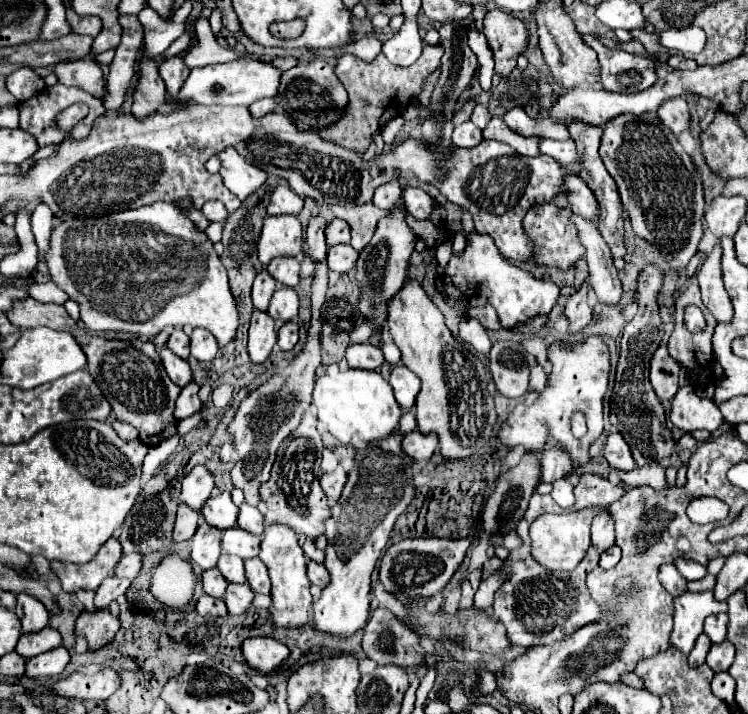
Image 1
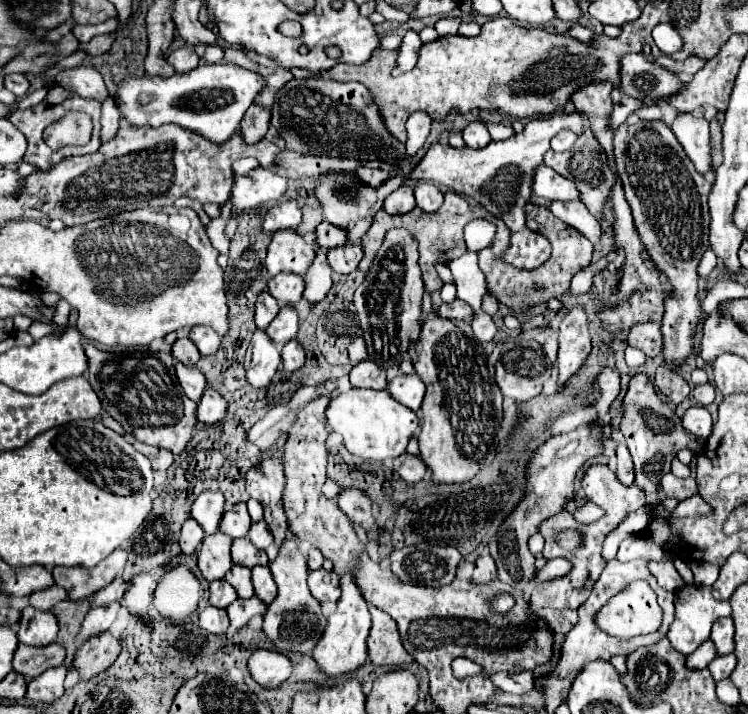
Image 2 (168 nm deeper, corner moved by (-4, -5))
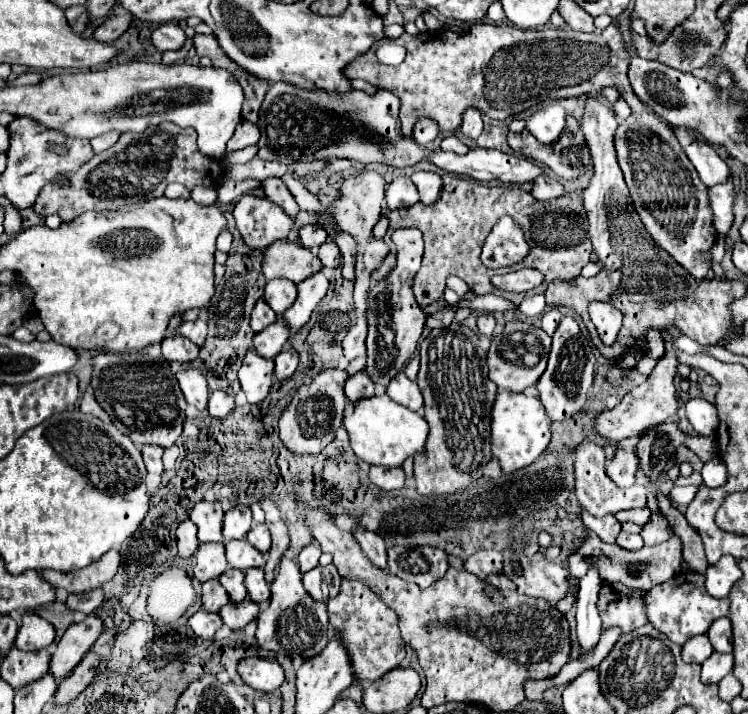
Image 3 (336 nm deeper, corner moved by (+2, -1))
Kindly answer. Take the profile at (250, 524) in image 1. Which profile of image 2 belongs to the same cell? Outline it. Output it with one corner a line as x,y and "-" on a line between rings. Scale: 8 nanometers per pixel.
260,519
260,521
254,521
254,523
250,525
248,539
250,539
258,549
266,549
266,547
272,543
272,533
270,533
268,525

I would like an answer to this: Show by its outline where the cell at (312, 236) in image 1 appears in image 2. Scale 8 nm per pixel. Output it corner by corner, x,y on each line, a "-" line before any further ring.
316,249
316,259
312,261
310,269
304,275
306,281
306,289
304,289
304,297
310,301
310,305
320,303
328,289
332,287
332,269
326,261
326,251
324,249

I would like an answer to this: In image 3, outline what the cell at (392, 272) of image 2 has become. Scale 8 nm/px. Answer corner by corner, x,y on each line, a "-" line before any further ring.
398,229
392,235
392,241
396,243
398,249
398,263
392,269
390,277
384,281
378,281
372,289
370,289
370,305
368,305
368,339
366,339
366,347
368,347
368,365
366,365
366,373
368,377
376,383
376,385
388,385
388,381
392,381
392,377
396,377
396,373
400,373
404,369
404,365
408,363
408,359
414,355
424,323
428,319
428,315
418,307
414,293
412,293
412,279
416,275
416,271
420,269
420,261
422,261
422,253
424,253
424,241
422,241
422,233
420,229

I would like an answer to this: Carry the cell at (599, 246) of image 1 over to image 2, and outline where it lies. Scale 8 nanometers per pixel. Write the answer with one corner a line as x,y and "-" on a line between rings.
554,201
550,205
550,211
572,229
578,229
578,233
582,233
592,245
600,243
600,235
602,235
600,223
594,221
594,217
586,209
586,205
582,205
582,201
568,201
568,203

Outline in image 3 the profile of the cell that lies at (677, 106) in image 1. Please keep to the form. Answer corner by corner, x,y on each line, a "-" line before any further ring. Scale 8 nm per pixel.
690,143
688,147
684,147
688,159
692,161
692,165
696,167
698,175
700,175
700,181
706,185
706,187
714,187
718,183
724,183
730,179
732,171
728,167
728,163
724,163
718,153
714,151
712,145
708,143

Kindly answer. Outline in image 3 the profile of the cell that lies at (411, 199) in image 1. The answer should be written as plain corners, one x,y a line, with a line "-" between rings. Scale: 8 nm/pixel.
416,171
412,175
412,181
414,181
414,185
420,191
422,203
430,205
430,203
436,203
440,199
440,193
442,193
442,177
438,173

